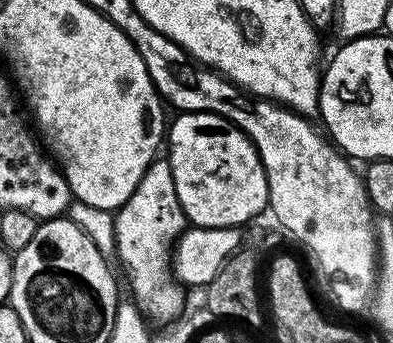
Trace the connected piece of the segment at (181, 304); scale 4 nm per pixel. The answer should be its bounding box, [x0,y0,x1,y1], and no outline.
[114,157,188,325]

